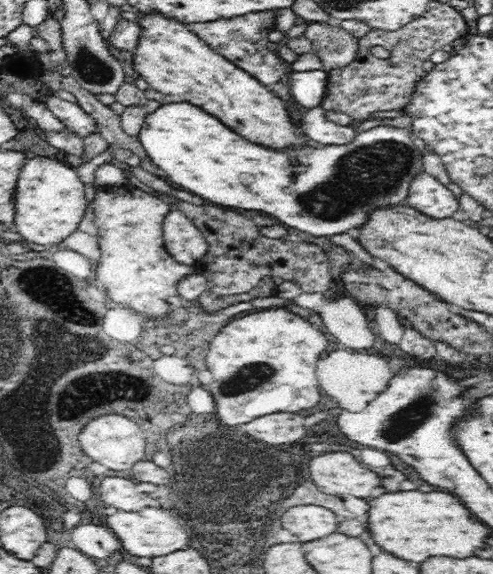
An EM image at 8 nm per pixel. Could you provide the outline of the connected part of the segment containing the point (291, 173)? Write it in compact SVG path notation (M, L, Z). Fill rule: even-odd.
M190 102L160 106L154 114L146 114L138 140L146 148L152 162L160 166L162 174L170 178L172 186L190 190L220 206L258 210L276 216L280 224L286 224L286 228L290 226L300 232L326 238L334 234L350 234L356 228L360 230L366 222L370 222L370 210L406 204L410 182L414 182L414 178L424 172L424 154L414 146L414 134L410 130L376 126L372 130L360 132L350 144L328 144L320 148L292 148L286 152L274 152L240 138L234 134L234 130L218 122L218 118Z

